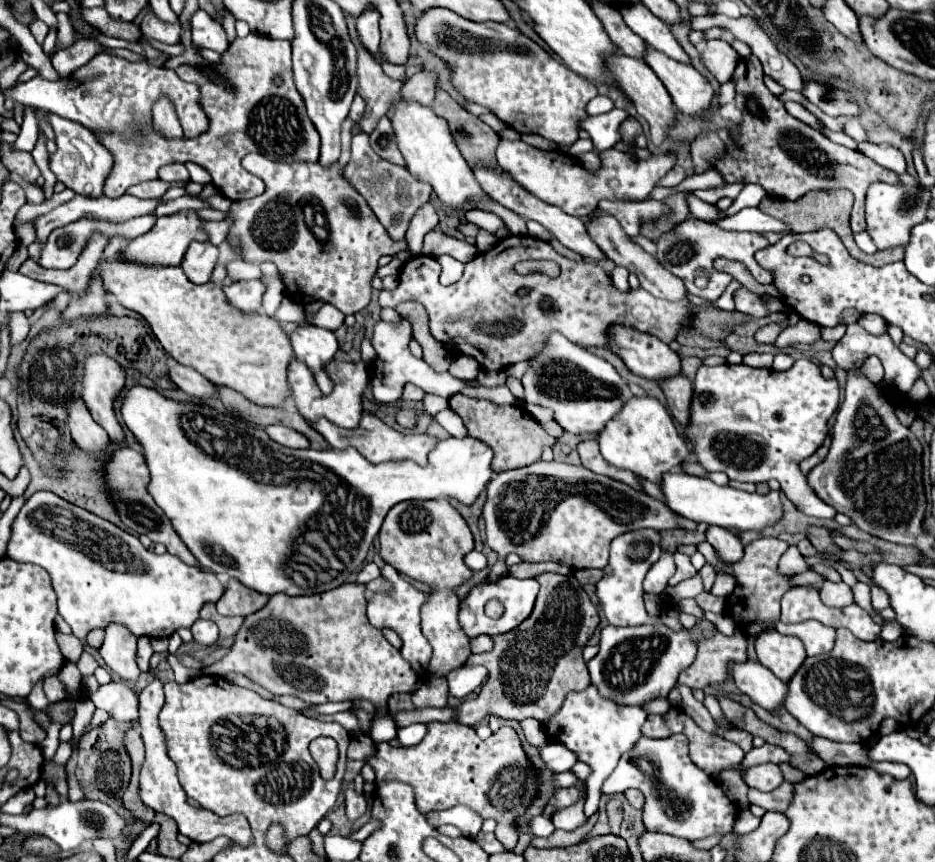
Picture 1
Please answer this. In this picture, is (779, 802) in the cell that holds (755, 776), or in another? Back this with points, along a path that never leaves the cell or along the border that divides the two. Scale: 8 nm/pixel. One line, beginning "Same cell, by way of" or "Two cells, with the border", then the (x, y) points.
Two cells, with the border (749, 787), (758, 789), (758, 791), (762, 792), (770, 792), (774, 791), (774, 789), (777, 789), (785, 780)

